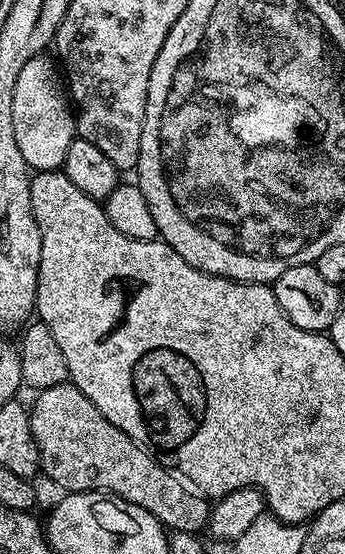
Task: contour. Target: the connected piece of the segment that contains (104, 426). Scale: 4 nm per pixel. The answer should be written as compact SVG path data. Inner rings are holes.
M70 381L40 390L34 397L35 403L30 403L29 409L33 440L39 449L39 465L42 473L47 473L60 486L60 491L111 494L129 504L137 504L137 508L145 508L145 512L153 515L168 531L180 530L194 534L206 527L208 499L202 493L188 489L166 466L160 466L148 450L143 450L132 438L125 436L121 428L109 424L109 420L97 412L93 400L86 398Z

